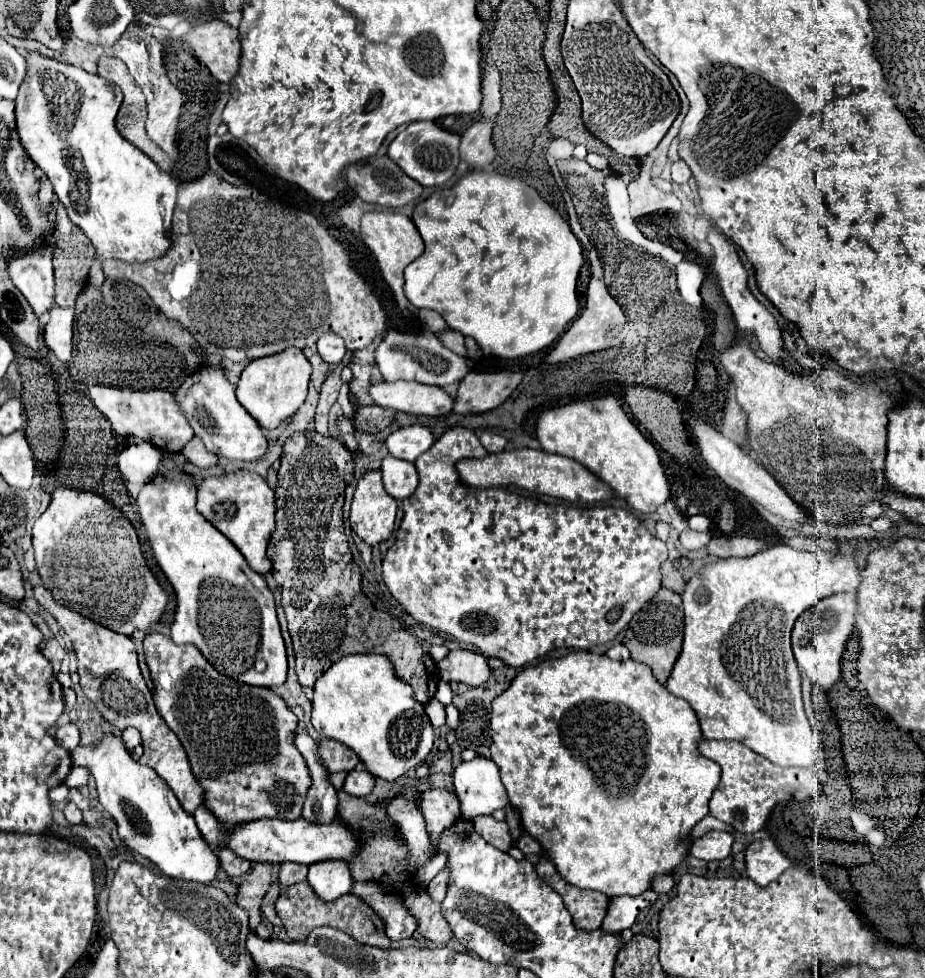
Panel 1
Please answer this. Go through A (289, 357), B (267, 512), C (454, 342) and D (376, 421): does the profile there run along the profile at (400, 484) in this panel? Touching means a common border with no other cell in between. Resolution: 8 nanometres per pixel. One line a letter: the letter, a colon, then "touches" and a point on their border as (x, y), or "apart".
A: apart
B: apart
C: apart
D: apart

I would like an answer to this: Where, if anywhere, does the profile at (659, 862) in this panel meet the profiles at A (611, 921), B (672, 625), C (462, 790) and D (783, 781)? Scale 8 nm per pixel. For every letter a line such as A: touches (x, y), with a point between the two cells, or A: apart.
A: touches (630, 895)
B: touches (650, 668)
C: touches (500, 779)
D: touches (720, 772)

